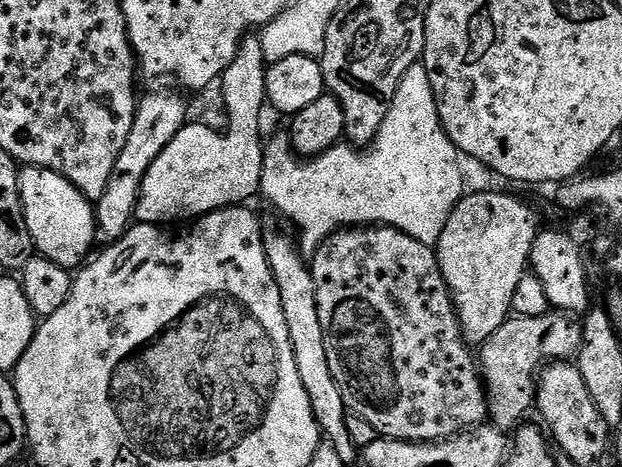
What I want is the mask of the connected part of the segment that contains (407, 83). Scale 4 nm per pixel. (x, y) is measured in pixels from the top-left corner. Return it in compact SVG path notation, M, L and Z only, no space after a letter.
M411 71L403 75L377 138L364 148L338 143L317 157L302 159L288 140L268 142L259 193L290 221L288 224L295 230L305 255L312 255L338 229L367 225L390 225L411 239L433 247L443 235L447 219L451 219L455 207L467 193L460 160L457 148L441 126L431 79L423 71Z

